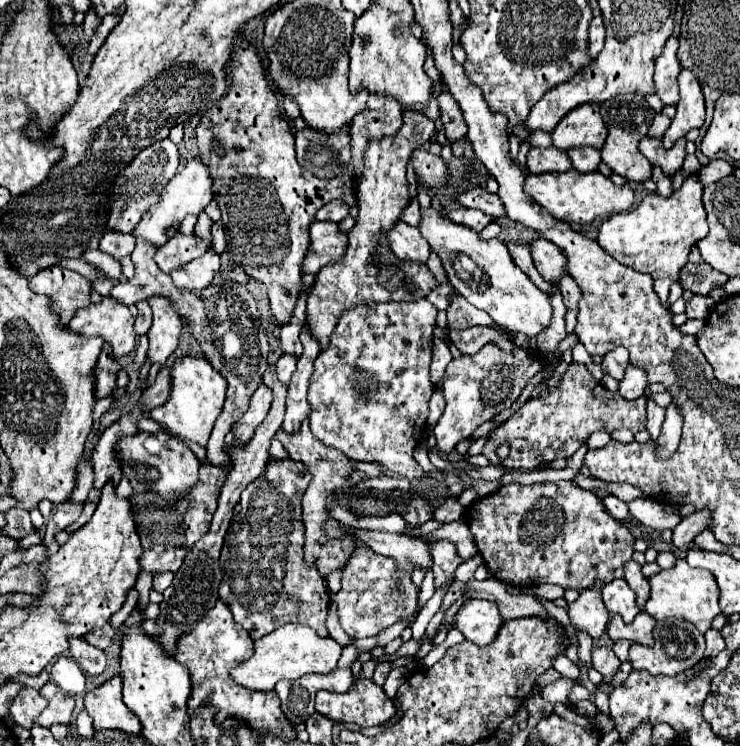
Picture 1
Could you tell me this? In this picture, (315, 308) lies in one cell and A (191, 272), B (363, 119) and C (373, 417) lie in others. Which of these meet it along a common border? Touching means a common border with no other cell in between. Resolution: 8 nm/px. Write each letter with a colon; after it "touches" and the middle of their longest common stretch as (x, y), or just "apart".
A: apart
B: touches (366, 148)
C: touches (367, 303)

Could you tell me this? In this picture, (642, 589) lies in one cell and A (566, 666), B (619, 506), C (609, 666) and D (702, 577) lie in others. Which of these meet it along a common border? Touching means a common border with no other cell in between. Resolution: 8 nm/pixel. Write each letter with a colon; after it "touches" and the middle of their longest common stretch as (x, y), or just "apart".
A: apart
B: apart
C: apart
D: touches (649, 594)

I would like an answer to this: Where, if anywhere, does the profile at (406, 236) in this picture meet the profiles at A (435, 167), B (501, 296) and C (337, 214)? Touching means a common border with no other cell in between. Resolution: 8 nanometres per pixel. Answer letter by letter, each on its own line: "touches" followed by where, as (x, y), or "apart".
A: apart
B: touches (424, 238)
C: apart

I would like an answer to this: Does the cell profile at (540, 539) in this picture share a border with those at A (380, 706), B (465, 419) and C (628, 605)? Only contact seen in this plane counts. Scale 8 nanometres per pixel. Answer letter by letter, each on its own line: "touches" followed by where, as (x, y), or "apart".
A: apart
B: apart
C: touches (613, 579)

